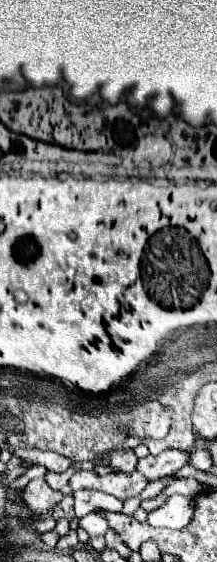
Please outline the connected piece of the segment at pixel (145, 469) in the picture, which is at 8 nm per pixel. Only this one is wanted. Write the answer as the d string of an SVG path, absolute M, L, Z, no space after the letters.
M168 449L160 455L148 455L144 459L138 459L136 469L146 475L148 479L162 479L168 475L176 475L178 469L188 465L190 455L188 451L178 451L178 449Z

